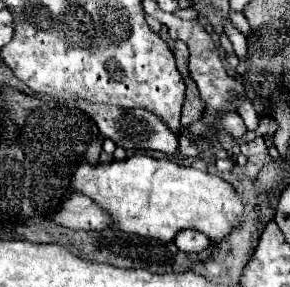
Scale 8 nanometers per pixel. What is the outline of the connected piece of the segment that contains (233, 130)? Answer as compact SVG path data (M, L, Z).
M224 112L218 116L218 122L220 122L220 128L226 130L230 136L234 138L240 138L246 134L246 126L244 126L244 120L234 114L234 112Z

